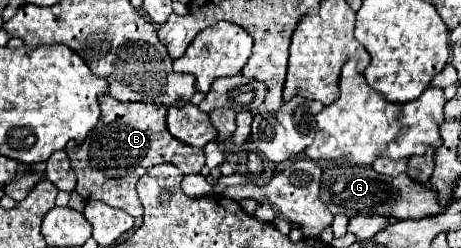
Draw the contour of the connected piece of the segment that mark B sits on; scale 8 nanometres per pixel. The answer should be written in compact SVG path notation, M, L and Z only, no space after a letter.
M111 95L99 97L101 117L87 135L87 141L67 143L67 155L71 159L71 167L77 175L75 191L83 199L97 199L111 207L123 209L133 217L143 215L143 205L137 195L137 181L159 163L171 163L179 167L185 175L199 173L205 165L203 149L195 149L191 145L183 145L183 141L175 141L165 125L167 109L163 105L147 105L147 103L121 103Z

